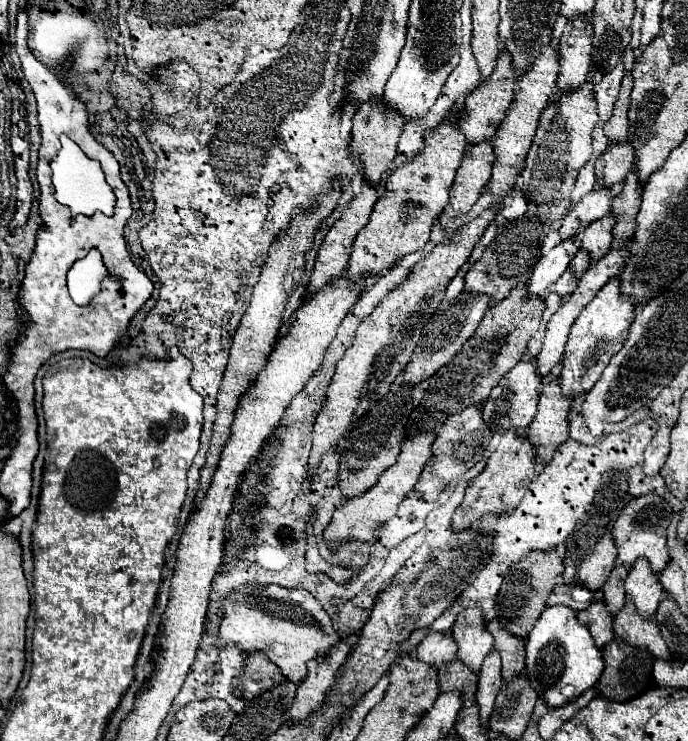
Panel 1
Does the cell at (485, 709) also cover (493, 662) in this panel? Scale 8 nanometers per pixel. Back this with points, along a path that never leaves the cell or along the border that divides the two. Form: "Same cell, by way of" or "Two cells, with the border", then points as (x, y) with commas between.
Same cell, by way of (488, 702)

